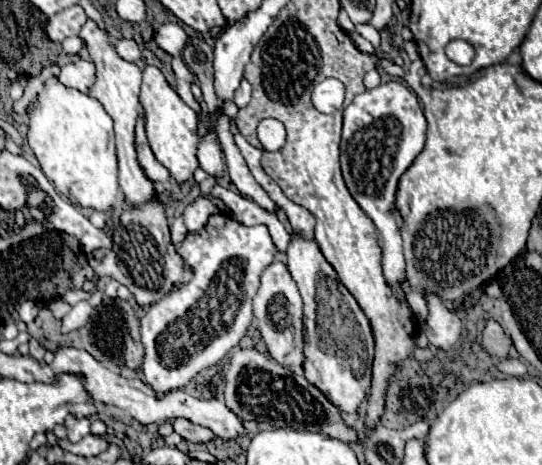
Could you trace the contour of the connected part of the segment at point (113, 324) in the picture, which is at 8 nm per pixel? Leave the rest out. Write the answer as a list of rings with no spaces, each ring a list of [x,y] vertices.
[[[105,299],[103,305],[99,305],[99,309],[95,309],[95,319],[91,323],[87,323],[83,329],[79,331],[73,331],[69,335],[63,335],[59,331],[61,327],[61,321],[57,319],[51,319],[51,329],[45,331],[45,335],[49,337],[43,337],[43,329],[41,329],[41,313],[49,313],[47,309],[41,309],[39,311],[39,317],[37,321],[31,325],[31,337],[35,337],[39,343],[45,343],[45,345],[57,345],[53,347],[51,351],[57,351],[61,347],[75,347],[75,349],[85,349],[87,353],[91,353],[97,361],[107,361],[107,359],[113,359],[113,363],[117,363],[119,367],[129,367],[133,371],[139,371],[141,369],[141,363],[143,363],[143,345],[141,345],[141,339],[139,339],[139,319],[133,311],[133,307],[127,303],[127,301],[121,301],[121,299]]]

